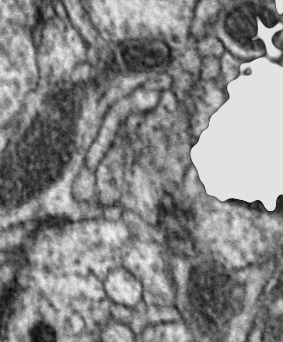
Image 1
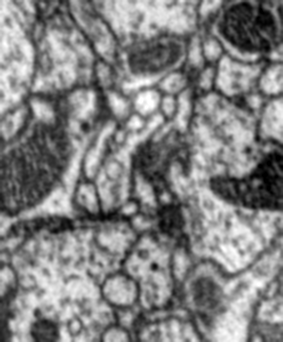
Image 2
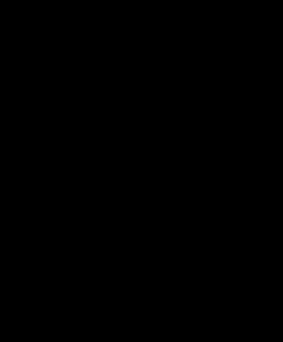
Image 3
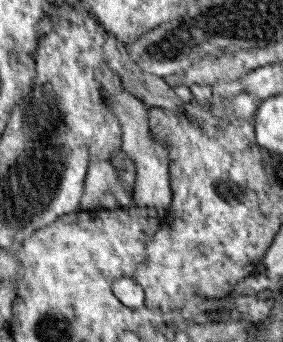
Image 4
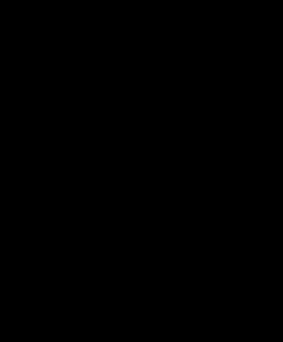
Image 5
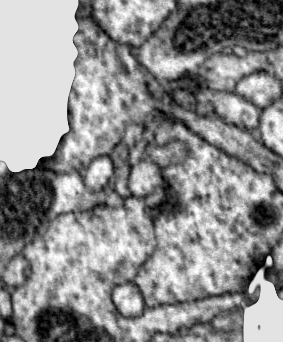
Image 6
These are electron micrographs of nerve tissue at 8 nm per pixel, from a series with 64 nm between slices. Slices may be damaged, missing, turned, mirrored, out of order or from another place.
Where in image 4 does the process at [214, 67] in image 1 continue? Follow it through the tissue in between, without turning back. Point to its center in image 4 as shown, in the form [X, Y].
[202, 94]

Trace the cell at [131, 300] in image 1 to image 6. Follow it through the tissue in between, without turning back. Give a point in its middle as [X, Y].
[129, 300]

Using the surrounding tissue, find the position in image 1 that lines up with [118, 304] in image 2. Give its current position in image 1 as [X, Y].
[123, 303]

